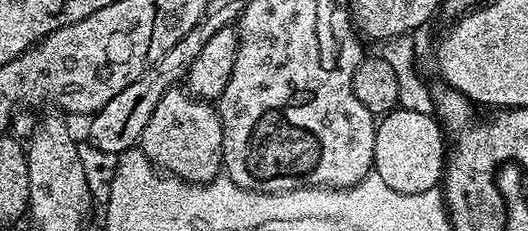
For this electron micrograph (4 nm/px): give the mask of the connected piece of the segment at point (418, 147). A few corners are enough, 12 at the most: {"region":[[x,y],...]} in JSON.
{"region":[[399,107],[377,124],[373,170],[398,193],[441,184],[433,114]]}

